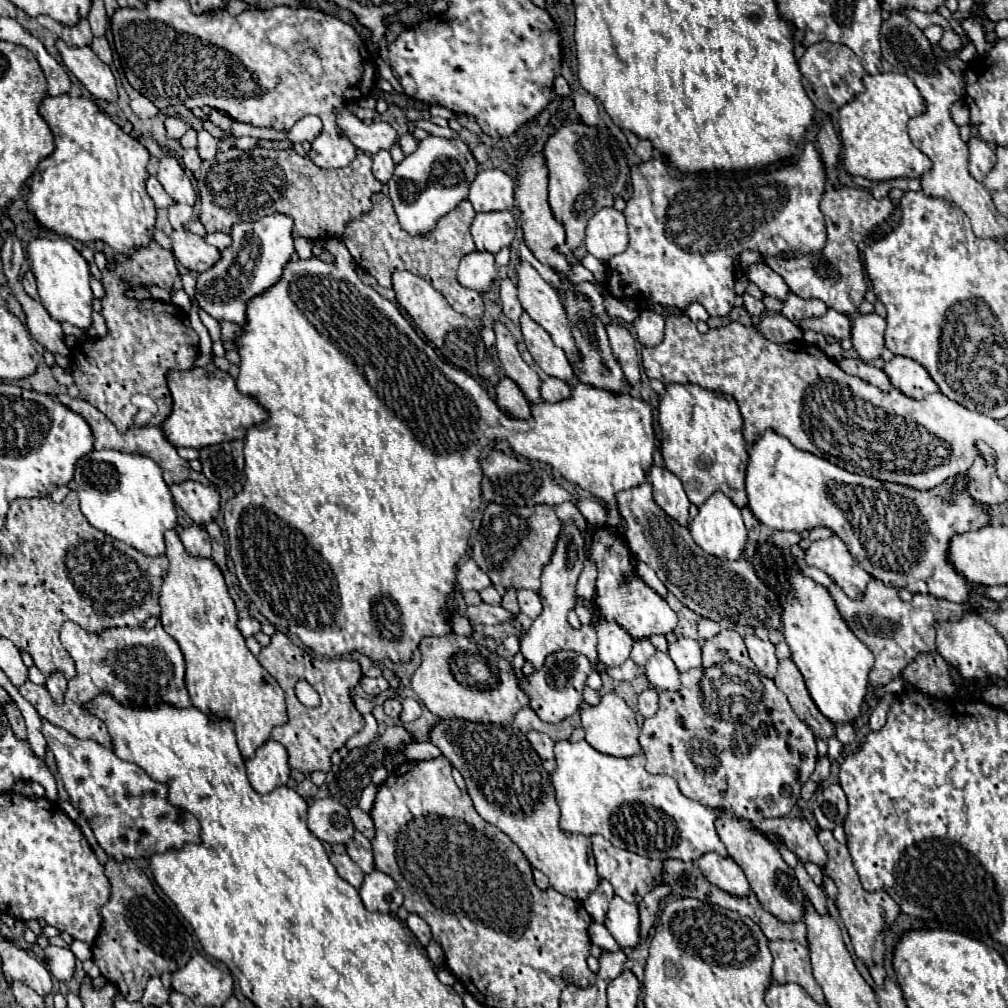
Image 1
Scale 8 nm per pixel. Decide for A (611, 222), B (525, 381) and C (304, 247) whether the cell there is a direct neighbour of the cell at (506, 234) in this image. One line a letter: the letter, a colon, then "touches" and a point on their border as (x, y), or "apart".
A: apart
B: apart
C: apart

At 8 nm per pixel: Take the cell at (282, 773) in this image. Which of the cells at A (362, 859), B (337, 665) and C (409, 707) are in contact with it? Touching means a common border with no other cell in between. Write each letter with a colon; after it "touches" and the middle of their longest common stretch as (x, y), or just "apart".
A: apart
B: touches (285, 750)
C: apart

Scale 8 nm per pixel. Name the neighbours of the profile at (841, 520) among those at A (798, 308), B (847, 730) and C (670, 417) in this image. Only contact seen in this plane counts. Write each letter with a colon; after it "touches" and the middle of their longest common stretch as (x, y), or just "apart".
A: apart
B: apart
C: touches (745, 475)

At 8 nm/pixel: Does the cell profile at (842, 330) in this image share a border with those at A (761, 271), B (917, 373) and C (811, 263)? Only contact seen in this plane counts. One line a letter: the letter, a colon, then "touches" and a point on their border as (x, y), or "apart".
A: apart
B: apart
C: touches (839, 311)

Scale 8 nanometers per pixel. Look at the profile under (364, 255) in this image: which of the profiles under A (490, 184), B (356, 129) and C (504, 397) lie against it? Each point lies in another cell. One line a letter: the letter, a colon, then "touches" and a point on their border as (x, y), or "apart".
A: touches (471, 204)
B: apart
C: apart

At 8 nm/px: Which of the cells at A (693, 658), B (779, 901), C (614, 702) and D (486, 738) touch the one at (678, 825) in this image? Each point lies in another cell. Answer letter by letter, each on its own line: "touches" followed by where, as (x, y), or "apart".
A: apart
B: touches (718, 834)
C: touches (608, 754)
D: touches (559, 811)

